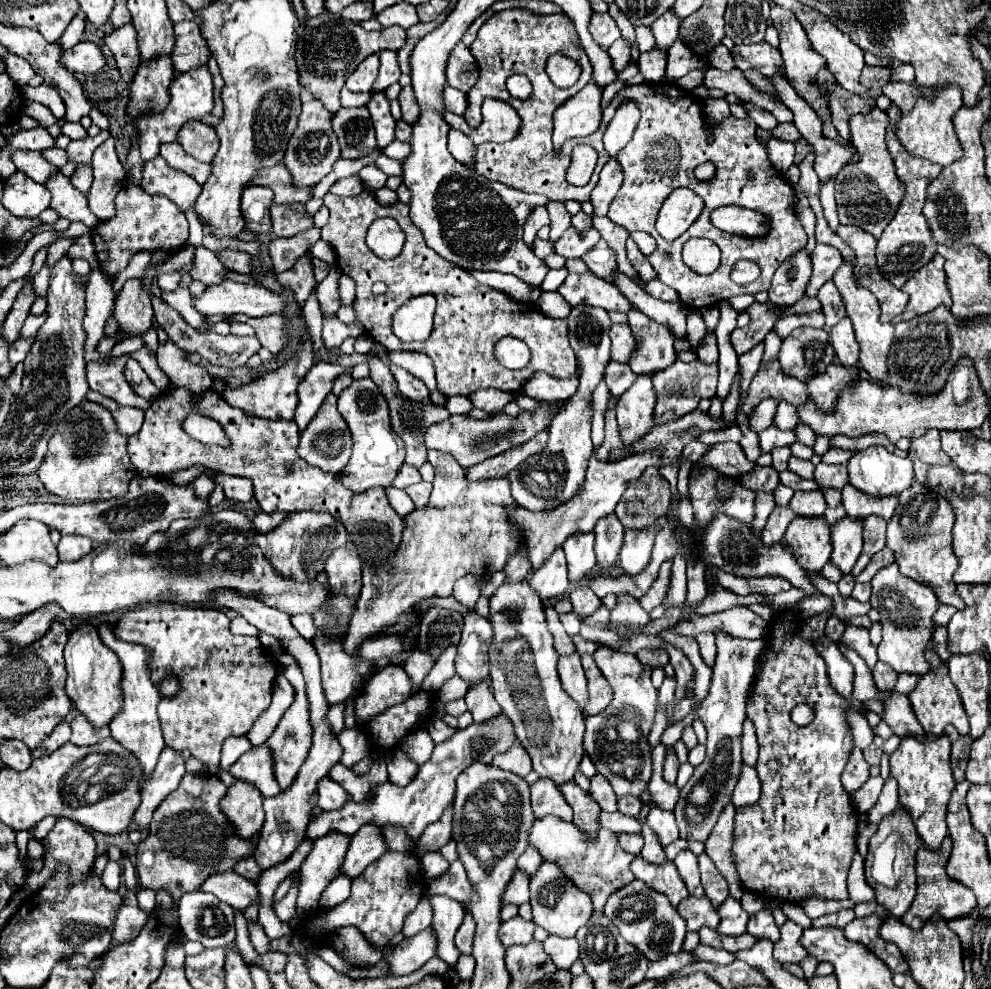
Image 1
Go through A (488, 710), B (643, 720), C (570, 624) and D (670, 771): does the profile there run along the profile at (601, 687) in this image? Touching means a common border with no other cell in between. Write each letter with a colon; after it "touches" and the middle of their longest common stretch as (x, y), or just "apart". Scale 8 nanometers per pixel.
A: apart
B: touches (607, 681)
C: apart
D: apart

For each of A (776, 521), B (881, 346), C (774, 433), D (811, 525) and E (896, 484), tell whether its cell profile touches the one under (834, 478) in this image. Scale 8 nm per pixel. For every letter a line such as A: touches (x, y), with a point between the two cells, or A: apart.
A: apart
B: apart
C: apart
D: apart
E: touches (847, 474)

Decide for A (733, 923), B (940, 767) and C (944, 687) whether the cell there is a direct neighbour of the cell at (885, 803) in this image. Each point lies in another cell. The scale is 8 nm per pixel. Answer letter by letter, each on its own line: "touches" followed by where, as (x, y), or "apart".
A: apart
B: touches (896, 789)
C: apart

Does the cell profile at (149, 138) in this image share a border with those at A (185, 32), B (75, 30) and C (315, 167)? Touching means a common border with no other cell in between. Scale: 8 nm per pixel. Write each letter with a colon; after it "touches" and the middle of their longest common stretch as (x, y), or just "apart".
A: touches (194, 67)
B: apart
C: apart

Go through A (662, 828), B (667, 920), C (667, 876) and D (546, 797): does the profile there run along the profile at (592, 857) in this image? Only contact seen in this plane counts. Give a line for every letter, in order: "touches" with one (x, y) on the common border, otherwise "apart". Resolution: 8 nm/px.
A: apart
B: touches (622, 887)
C: touches (630, 869)
D: touches (554, 816)

